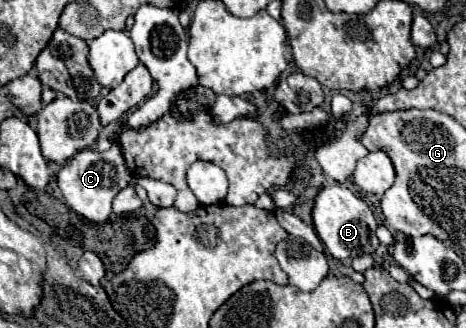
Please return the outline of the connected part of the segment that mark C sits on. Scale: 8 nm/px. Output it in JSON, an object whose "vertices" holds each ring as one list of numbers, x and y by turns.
{"vertices":[[112,145,108,151,92,151,82,149,76,153,60,171,58,171,58,187,64,195,66,205,78,215,86,217,92,223,106,223,112,213,112,199,118,191,122,191,132,181,132,175,124,163,120,145]]}

